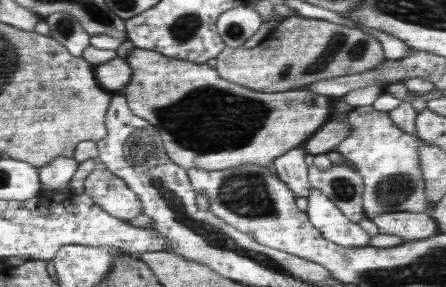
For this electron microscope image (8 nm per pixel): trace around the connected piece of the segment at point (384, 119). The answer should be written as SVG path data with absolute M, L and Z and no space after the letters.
M372 105L354 107L348 112L335 113L328 122L349 124L353 132L333 150L353 163L353 167L363 176L362 196L365 216L374 216L386 212L427 212L428 202L424 197L426 186L422 178L418 147L420 144L409 135L402 133L386 111L374 110Z

